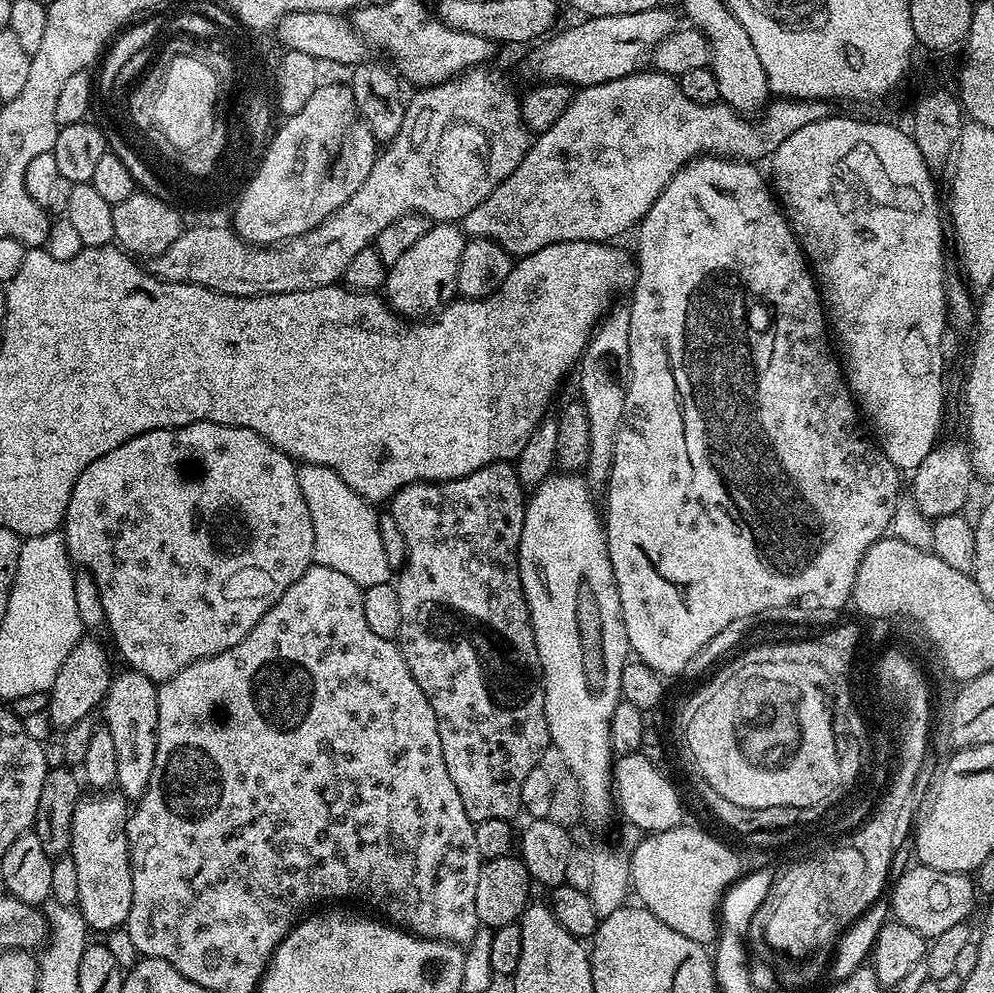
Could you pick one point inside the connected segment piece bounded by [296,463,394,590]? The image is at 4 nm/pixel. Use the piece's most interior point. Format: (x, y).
(347, 538)

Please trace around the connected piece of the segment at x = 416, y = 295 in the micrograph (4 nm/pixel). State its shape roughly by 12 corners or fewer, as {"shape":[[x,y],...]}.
{"shape":[[433,223],[387,269],[392,311],[424,318],[457,295],[466,236]]}

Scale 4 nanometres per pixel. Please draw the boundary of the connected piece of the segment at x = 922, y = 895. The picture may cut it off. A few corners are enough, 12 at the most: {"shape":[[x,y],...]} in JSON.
{"shape":[[921,863],[891,885],[891,915],[925,938],[965,923],[973,877]]}

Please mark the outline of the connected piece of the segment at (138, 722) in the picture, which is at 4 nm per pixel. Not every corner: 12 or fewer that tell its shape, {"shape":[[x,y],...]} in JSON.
{"shape":[[111,677],[103,723],[118,758],[115,787],[135,802],[154,766],[157,685]]}

